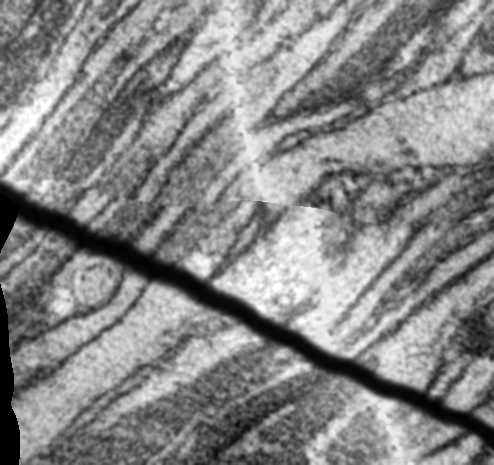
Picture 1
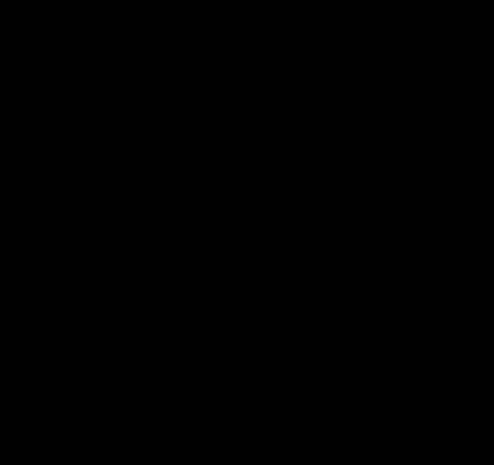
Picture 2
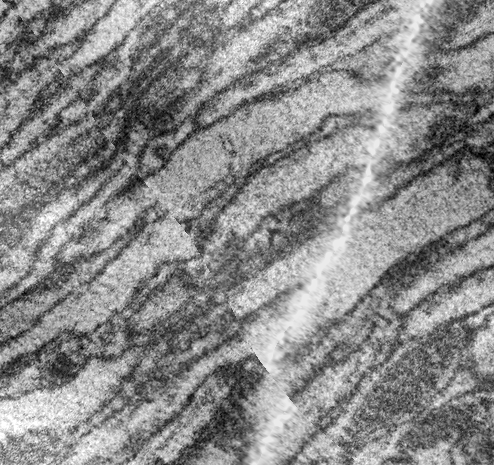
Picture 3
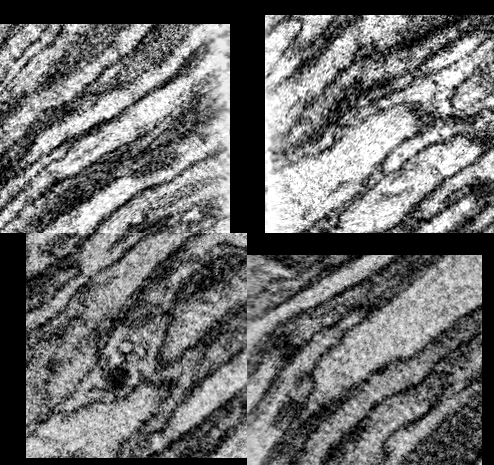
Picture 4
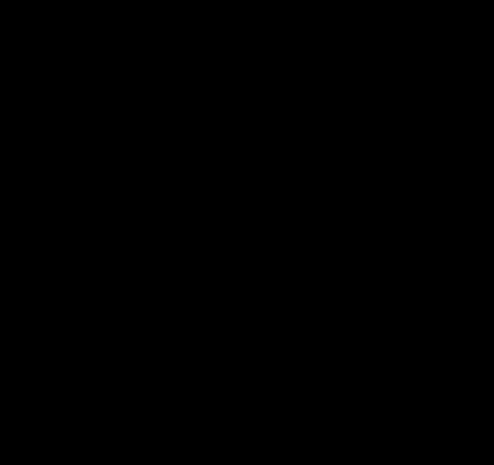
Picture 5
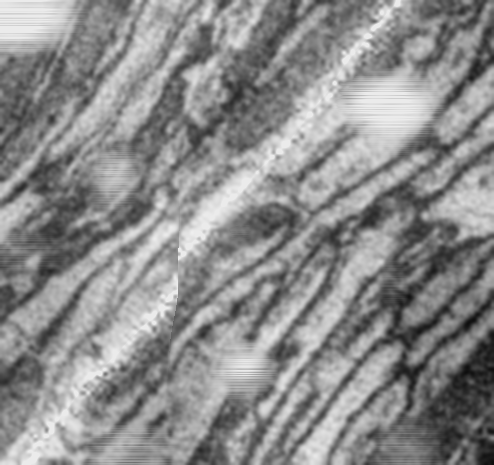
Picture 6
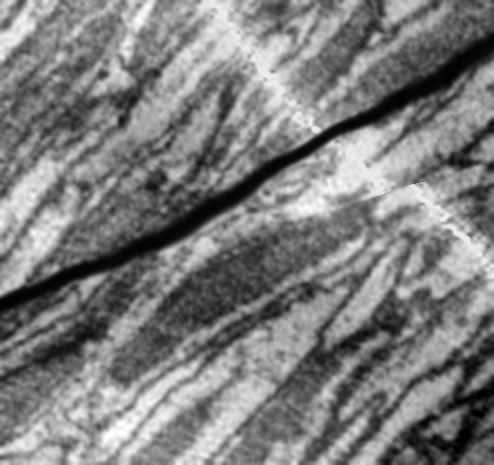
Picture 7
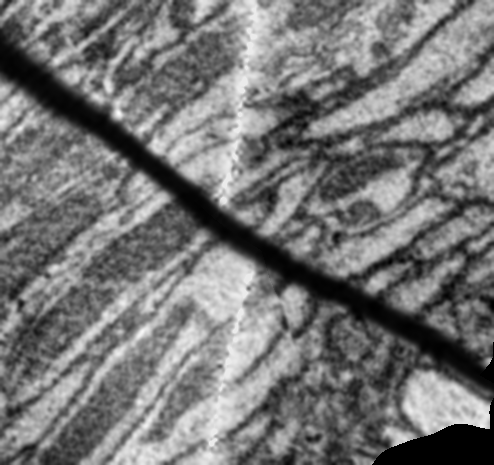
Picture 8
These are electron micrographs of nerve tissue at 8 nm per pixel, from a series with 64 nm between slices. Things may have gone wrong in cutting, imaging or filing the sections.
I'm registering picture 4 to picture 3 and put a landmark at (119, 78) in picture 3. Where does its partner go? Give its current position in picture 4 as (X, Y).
(180, 138)

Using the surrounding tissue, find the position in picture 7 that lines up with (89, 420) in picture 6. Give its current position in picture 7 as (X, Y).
(120, 386)

